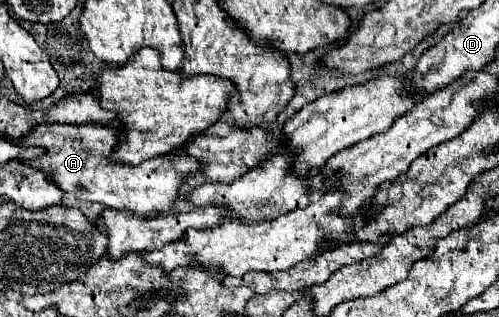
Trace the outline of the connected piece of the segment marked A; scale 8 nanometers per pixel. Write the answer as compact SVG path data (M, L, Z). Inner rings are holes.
M40 124L40 126L34 126L34 130L30 130L30 134L20 138L18 144L22 144L22 146L44 146L46 148L46 154L42 154L42 158L30 160L30 166L34 166L36 170L42 170L44 174L50 174L50 178L54 178L54 184L62 192L74 194L80 200L100 202L108 208L130 210L136 216L154 216L154 214L166 212L176 202L176 192L184 184L186 176L196 172L200 168L200 164L194 158L180 156L180 154L156 156L156 158L146 160L138 166L116 164L110 160L110 152L120 138L122 138L122 134L116 128L112 128L112 124Z

